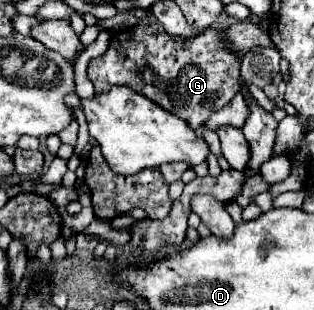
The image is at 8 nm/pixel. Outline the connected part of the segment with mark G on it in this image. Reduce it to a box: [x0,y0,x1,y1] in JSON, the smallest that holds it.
[88,21,274,129]

